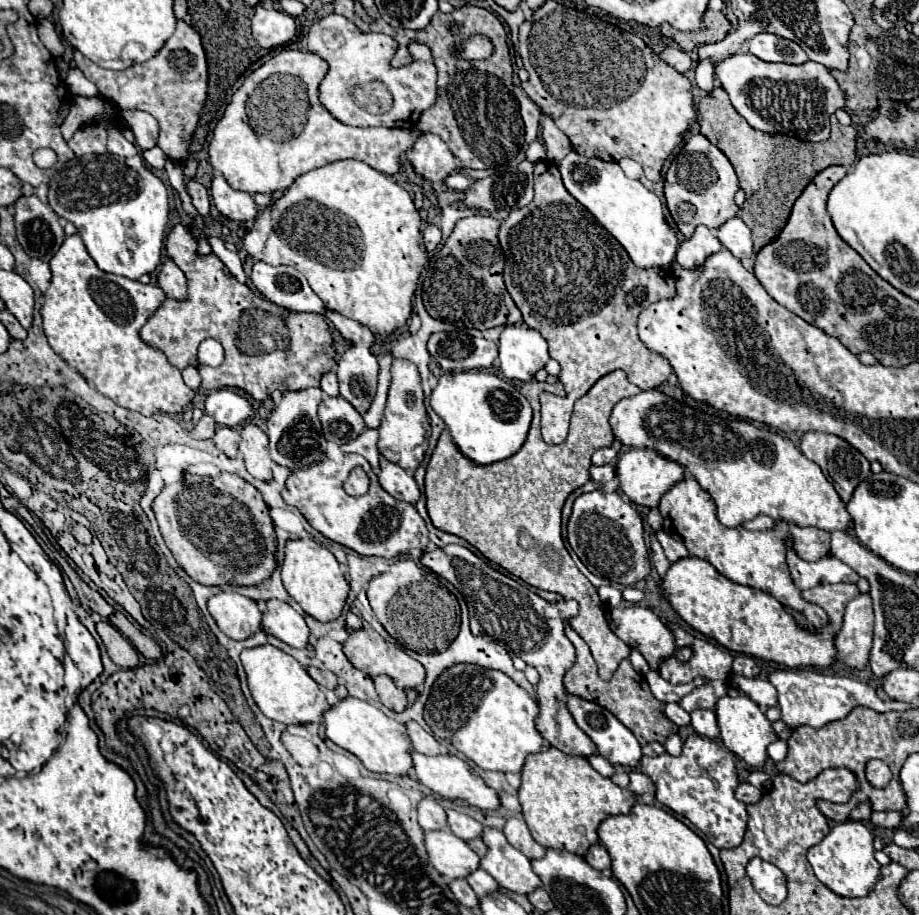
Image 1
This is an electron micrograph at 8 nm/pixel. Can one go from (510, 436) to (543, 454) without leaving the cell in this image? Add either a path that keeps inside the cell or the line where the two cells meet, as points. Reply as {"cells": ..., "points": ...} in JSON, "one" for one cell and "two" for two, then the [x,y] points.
{"cells":"two","points":[[447,428],[458,448],[476,464],[493,464],[494,462],[509,458],[524,445],[533,418],[532,405],[524,398],[520,389]]}

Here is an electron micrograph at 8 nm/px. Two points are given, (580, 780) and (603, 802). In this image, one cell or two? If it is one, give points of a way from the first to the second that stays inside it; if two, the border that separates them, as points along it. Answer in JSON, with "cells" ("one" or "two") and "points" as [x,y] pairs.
{"cells":"one","points":[[594,792]]}

